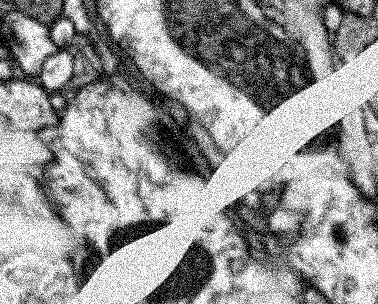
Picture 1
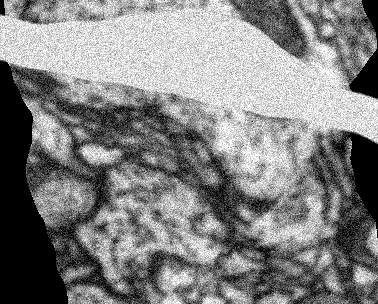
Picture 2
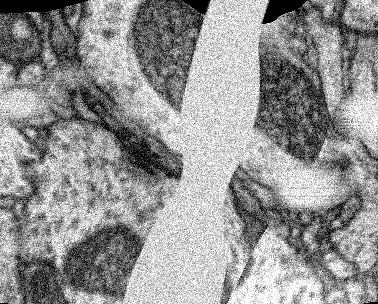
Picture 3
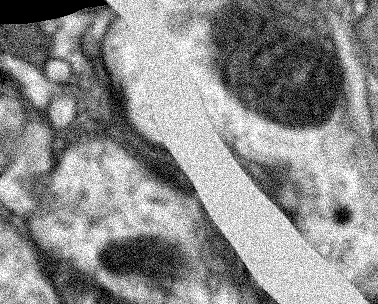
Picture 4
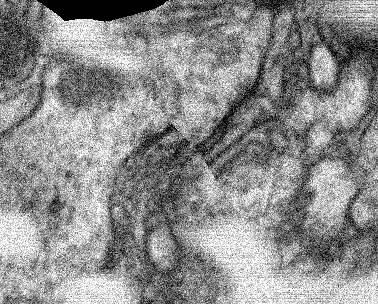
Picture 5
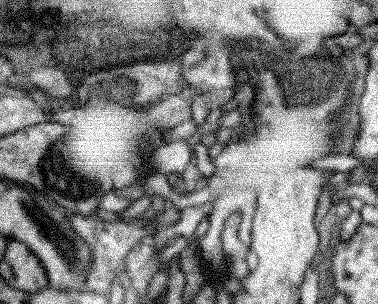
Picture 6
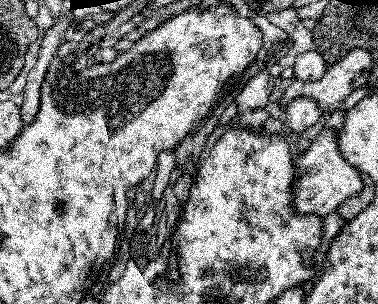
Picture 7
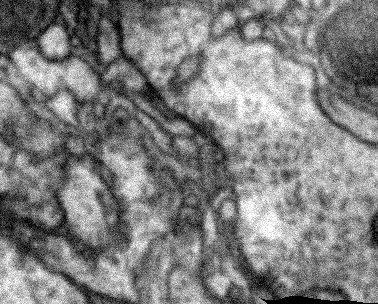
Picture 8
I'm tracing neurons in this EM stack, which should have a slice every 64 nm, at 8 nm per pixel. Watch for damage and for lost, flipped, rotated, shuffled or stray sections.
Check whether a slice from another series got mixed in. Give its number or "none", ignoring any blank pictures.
6

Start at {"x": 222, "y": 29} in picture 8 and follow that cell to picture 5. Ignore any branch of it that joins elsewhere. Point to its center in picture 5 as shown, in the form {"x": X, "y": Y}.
{"x": 137, "y": 46}

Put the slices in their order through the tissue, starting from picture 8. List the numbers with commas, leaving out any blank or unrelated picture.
8, 5, 2, 7, 4, 1, 3

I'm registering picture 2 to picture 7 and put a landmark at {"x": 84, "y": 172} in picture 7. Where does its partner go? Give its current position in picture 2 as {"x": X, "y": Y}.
{"x": 157, "y": 0}

